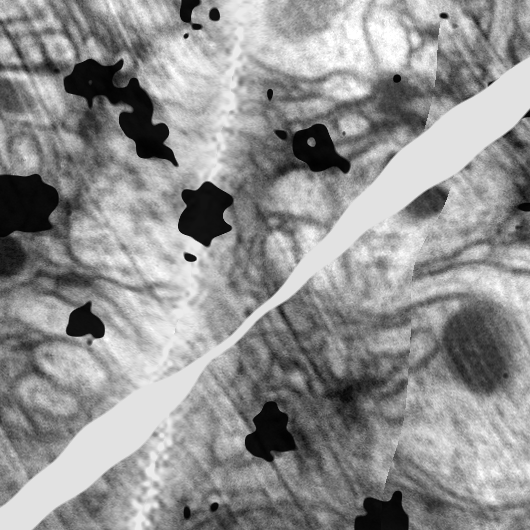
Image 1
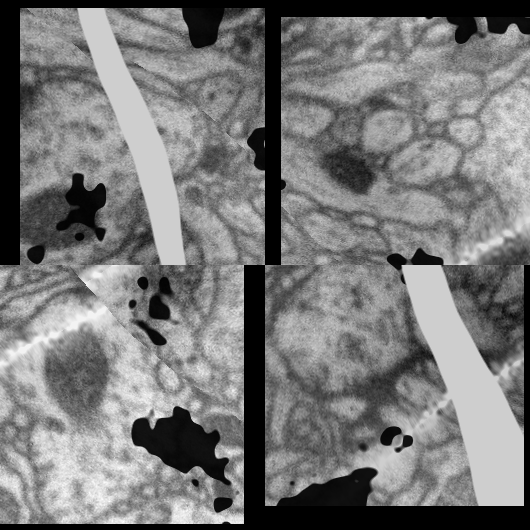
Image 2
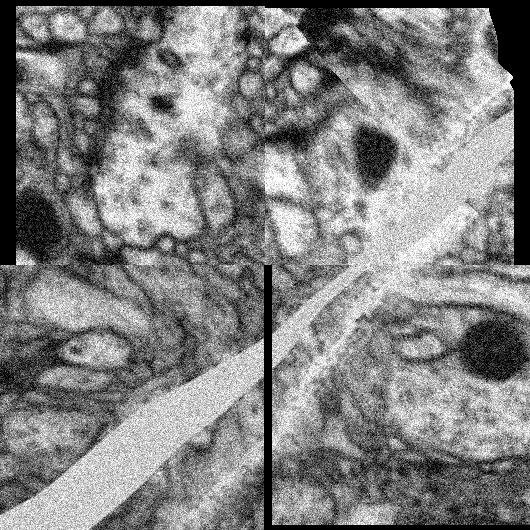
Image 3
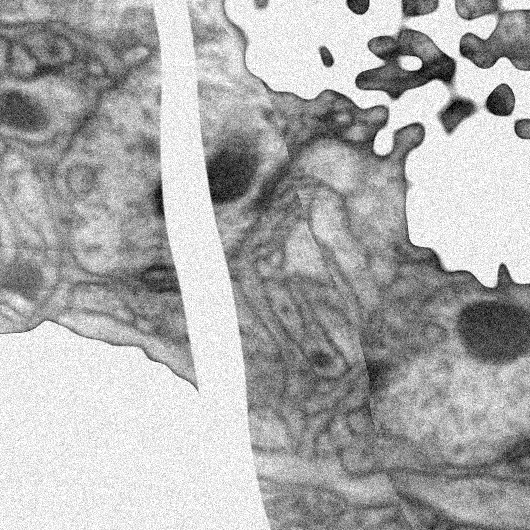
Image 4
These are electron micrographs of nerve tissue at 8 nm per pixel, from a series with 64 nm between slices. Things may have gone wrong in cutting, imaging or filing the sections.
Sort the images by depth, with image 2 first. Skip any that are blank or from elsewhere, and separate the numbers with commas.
2, 4, 1, 3

